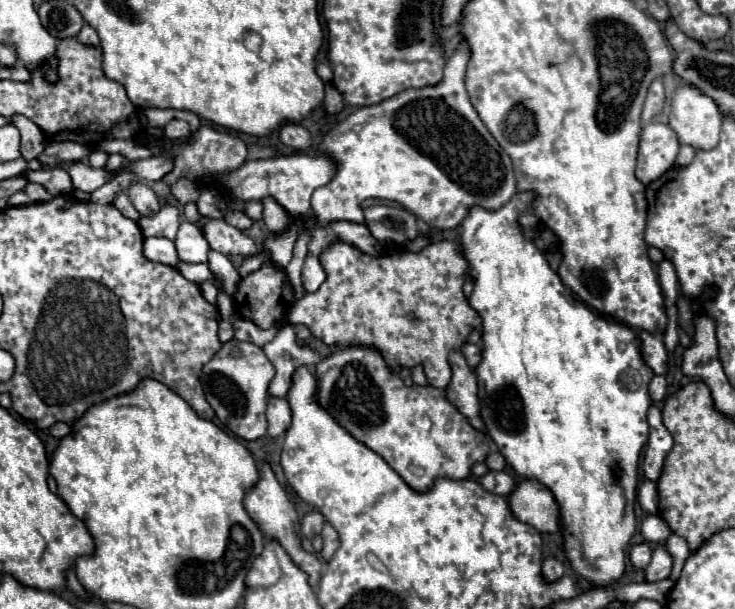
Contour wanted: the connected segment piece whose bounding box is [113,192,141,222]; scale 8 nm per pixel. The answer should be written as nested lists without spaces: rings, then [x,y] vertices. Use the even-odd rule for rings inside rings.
[[[119,192],[115,198],[113,198],[113,206],[123,214],[123,216],[129,216],[131,220],[139,220],[141,216],[139,216],[139,212],[133,208],[133,204],[129,202],[129,198],[127,198],[127,194],[125,192]]]

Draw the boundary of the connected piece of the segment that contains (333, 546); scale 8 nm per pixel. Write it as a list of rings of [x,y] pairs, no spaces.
[[[325,522],[323,532],[321,532],[321,538],[323,538],[321,556],[323,556],[325,560],[331,560],[333,554],[335,554],[335,550],[339,548],[339,534],[335,532],[335,528],[333,528],[329,522]]]

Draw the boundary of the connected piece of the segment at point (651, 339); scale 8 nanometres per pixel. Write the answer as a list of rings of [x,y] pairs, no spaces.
[[[641,332],[641,340],[643,340],[643,358],[645,362],[653,368],[655,374],[667,374],[667,350],[665,350],[665,344],[663,340],[659,340],[657,336],[651,336],[649,332]]]

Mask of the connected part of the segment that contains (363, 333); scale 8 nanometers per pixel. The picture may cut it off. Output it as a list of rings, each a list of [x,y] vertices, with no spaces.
[[[449,240],[431,242],[421,252],[409,252],[405,248],[399,248],[399,252],[395,252],[397,248],[391,250],[393,252],[383,252],[379,258],[371,258],[359,252],[355,246],[343,242],[329,246],[321,254],[321,264],[327,272],[325,284],[317,292],[305,294],[297,304],[293,304],[293,308],[287,312],[287,320],[289,324],[305,324],[313,336],[321,338],[325,344],[363,344],[377,348],[391,368],[413,368],[415,364],[423,364],[429,386],[447,388],[451,380],[451,368],[447,362],[449,352],[461,350],[469,332],[473,328],[481,328],[479,314],[471,310],[461,290],[467,274],[467,262],[461,256],[459,244]]]

